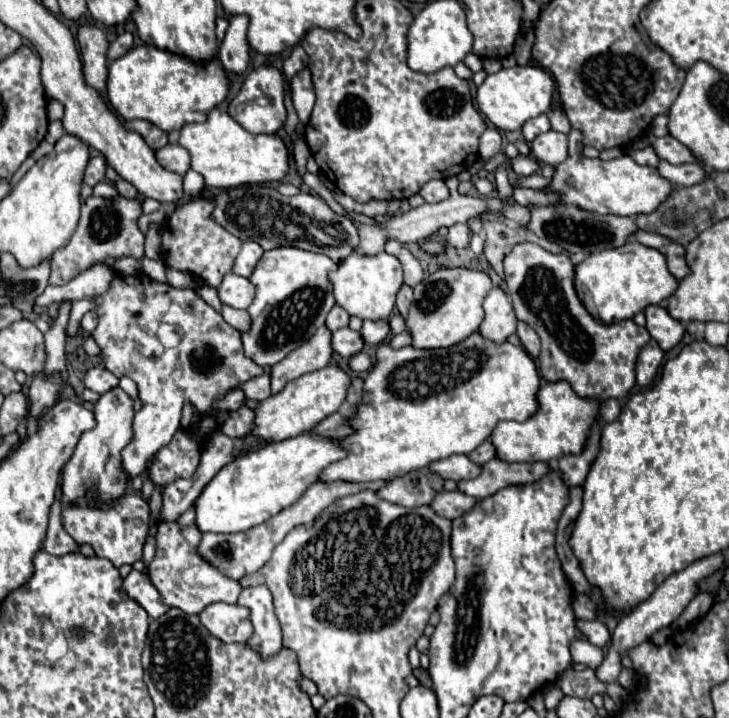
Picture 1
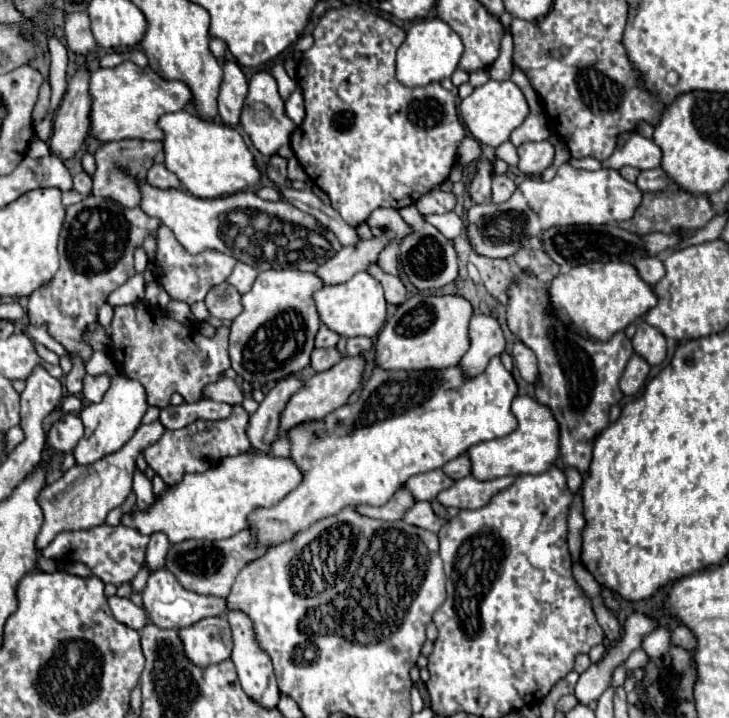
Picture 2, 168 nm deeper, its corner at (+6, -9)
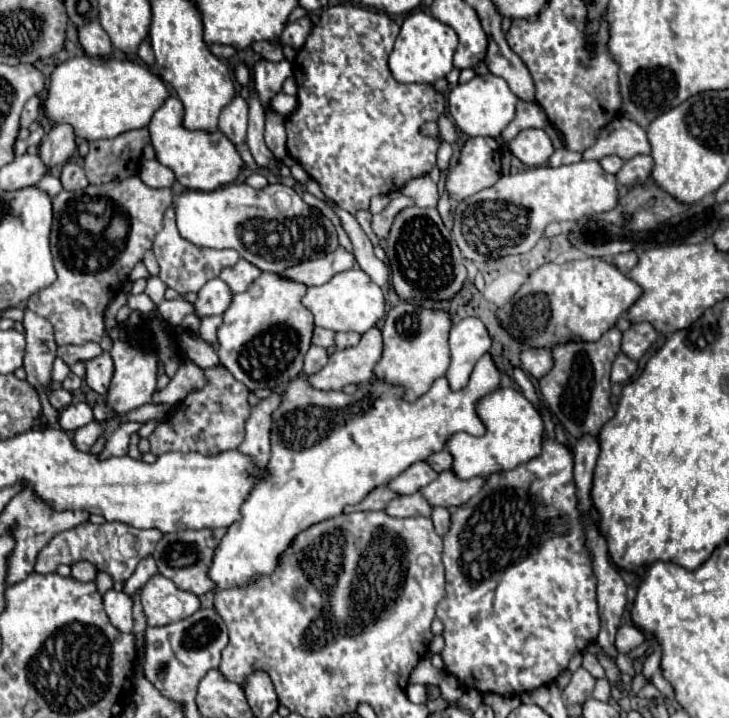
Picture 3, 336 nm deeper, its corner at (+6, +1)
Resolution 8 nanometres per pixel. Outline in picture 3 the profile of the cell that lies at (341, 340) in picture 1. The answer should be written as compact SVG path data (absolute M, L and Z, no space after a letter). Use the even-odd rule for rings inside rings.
M310 346L308 354L306 354L306 358L304 358L304 370L302 370L302 372L304 372L306 376L312 376L312 374L320 372L320 370L326 366L326 362L328 362L326 350L320 348L320 346Z

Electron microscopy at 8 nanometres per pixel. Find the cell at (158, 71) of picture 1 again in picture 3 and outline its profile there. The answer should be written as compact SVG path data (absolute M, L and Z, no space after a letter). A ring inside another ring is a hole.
M80 56L60 62L50 74L44 112L52 124L70 124L76 138L92 142L116 138L134 128L146 128L166 98L166 84L144 66L116 58Z

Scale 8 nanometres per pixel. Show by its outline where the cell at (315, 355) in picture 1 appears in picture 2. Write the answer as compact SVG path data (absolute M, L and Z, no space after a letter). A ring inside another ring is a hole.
M298 374L286 376L284 380L278 380L270 388L270 392L262 400L260 408L250 416L248 438L250 438L250 444L254 450L258 450L260 454L268 454L270 442L280 436L278 434L280 412L284 410L288 398L300 388L302 388L302 380Z

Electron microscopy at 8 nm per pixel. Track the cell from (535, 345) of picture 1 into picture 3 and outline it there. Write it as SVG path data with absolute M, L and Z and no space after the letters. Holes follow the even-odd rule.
M528 348L528 350L522 350L520 358L522 358L522 368L536 380L548 374L554 362L550 348Z

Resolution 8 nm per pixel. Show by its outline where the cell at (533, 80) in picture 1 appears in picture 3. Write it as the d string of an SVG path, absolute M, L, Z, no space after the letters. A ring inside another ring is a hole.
M494 74L474 76L470 82L454 86L448 92L446 100L448 100L448 114L452 116L456 128L462 134L466 134L466 136L492 136L492 138L498 138L500 132L508 126L508 122L512 122L514 108L518 102L518 98L512 94L508 84L504 82L504 78L494 76Z

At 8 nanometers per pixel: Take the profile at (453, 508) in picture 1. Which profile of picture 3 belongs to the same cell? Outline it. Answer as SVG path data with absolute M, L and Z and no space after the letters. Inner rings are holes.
M416 492L412 496L394 498L392 502L388 502L384 512L392 518L410 518L410 516L430 516L432 508L424 500L424 496L420 492Z

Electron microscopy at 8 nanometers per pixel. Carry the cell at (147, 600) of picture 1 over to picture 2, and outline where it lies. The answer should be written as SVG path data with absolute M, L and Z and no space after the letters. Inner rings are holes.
M110 596L108 604L110 604L110 610L118 622L122 622L134 630L144 628L148 616L142 606L136 606L130 598L120 598L120 596Z

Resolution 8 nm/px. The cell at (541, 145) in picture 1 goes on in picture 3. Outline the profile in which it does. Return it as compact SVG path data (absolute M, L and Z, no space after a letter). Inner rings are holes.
M528 128L522 130L510 144L510 152L526 166L546 166L554 148L544 130Z

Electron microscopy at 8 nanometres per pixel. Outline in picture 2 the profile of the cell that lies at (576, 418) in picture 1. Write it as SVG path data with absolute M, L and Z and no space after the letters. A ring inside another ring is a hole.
M516 396L512 402L512 414L518 418L518 428L512 434L480 442L466 452L472 460L472 476L478 480L492 480L510 474L540 474L546 472L560 456L560 428L556 428L556 418L548 406L530 396Z

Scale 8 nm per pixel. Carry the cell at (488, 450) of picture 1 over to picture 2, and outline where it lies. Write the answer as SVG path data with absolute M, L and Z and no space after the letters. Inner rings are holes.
M464 454L464 456L458 456L454 460L450 460L448 464L442 466L442 470L454 478L454 480L460 480L460 478L466 478L472 474L472 464L470 464L470 458Z

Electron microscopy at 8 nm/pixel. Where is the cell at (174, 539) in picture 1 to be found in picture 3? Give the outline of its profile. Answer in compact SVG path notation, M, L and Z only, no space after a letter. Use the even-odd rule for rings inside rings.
M160 574L152 576L144 584L140 592L140 602L148 626L166 626L170 622L184 620L200 608L198 596L178 590L172 580Z

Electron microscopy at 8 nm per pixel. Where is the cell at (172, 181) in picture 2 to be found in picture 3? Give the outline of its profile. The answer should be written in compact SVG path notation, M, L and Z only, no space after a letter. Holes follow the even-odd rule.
M142 160L138 176L148 188L170 188L176 180L174 172L162 166L158 160Z

